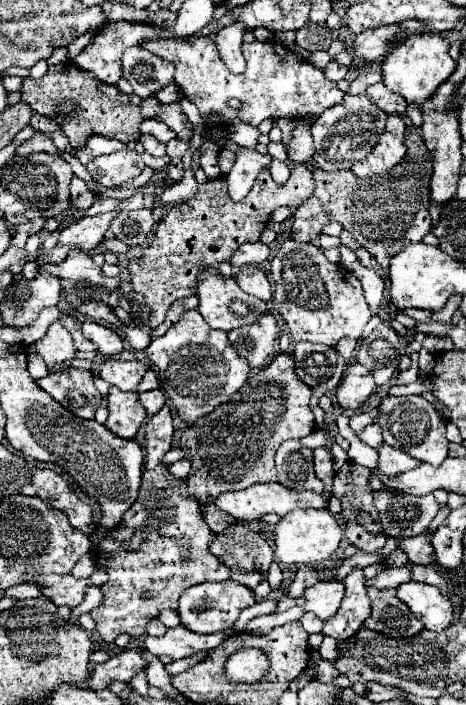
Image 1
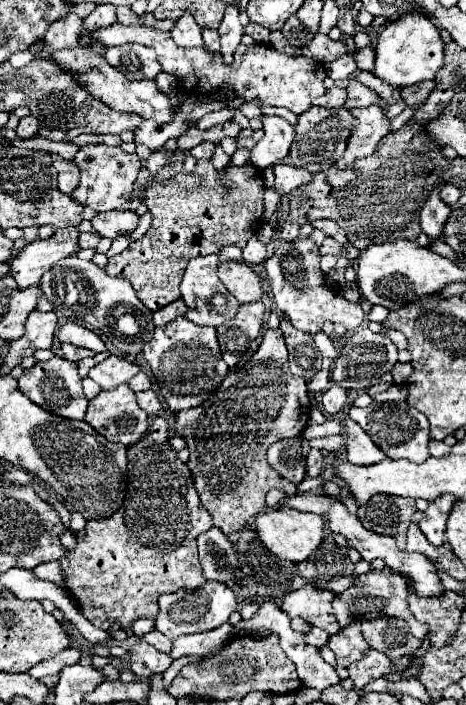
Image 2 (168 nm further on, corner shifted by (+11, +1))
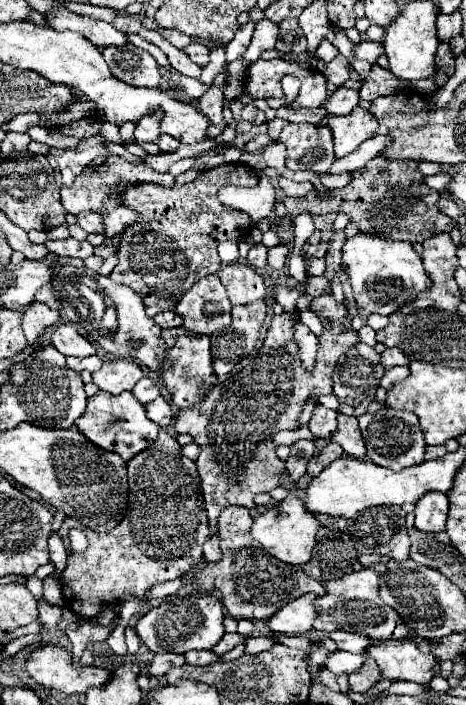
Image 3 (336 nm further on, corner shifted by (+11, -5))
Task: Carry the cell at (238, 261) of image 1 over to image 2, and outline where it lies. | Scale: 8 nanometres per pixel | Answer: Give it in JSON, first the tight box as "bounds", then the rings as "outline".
{"bounds":[242,237,266,263],"outline":[[[252,237],[248,245],[242,249],[242,259],[246,263],[260,263],[266,259],[266,247],[256,237]]]}

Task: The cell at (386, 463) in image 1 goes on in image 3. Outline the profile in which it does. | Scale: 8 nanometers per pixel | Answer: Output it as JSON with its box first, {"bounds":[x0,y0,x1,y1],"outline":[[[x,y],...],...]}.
{"bounds":[334,415,366,459],"outline":[[[338,415],[338,431],[334,435],[334,441],[344,449],[346,455],[366,459],[366,447],[360,435],[358,419],[352,415]]]}

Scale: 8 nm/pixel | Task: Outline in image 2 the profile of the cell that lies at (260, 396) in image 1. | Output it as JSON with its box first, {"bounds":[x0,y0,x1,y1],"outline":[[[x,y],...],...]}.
{"bounds":[176,329,310,535],"outline":[[[266,329],[264,339],[258,351],[252,355],[248,363],[238,369],[230,369],[228,377],[222,385],[208,397],[202,405],[182,411],[176,415],[176,433],[186,439],[186,447],[190,451],[188,469],[192,473],[192,481],[200,495],[202,505],[210,513],[216,527],[220,527],[226,535],[240,531],[254,515],[264,509],[264,497],[270,489],[282,489],[286,495],[294,495],[296,487],[282,479],[266,461],[266,449],[284,437],[298,437],[310,419],[310,399],[306,381],[302,377],[294,377],[288,371],[288,351],[280,329]]]}

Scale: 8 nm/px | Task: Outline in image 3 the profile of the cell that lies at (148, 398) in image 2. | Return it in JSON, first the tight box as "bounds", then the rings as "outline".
{"bounds":[146,397,174,427],"outline":[[[156,397],[152,403],[146,405],[146,415],[150,421],[154,421],[160,427],[168,427],[174,419],[174,409],[164,397]]]}

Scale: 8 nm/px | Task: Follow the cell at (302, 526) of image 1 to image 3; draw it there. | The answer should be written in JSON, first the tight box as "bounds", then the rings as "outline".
{"bounds":[250,497,320,565],"outline":[[[286,497],[282,503],[276,503],[272,507],[268,507],[262,515],[258,515],[254,519],[252,531],[250,535],[276,559],[280,559],[282,563],[288,565],[304,565],[310,561],[312,557],[312,549],[314,549],[314,535],[320,529],[318,519],[308,513],[304,509],[304,503],[300,497]]]}

